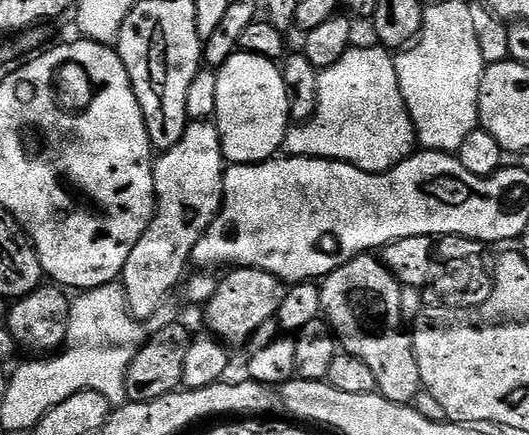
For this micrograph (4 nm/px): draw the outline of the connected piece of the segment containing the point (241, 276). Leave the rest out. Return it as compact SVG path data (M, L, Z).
M235 267L224 281L220 280L215 286L215 293L205 306L207 325L212 334L228 346L246 346L250 337L261 323L276 316L285 299L288 286L272 273L260 269L244 269Z

